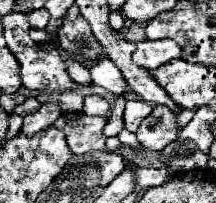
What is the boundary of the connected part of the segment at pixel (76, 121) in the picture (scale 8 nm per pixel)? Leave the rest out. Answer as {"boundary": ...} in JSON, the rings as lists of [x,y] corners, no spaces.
{"boundary":[[[62,113],[54,127],[64,131],[68,147],[74,155],[82,155],[88,151],[104,149],[106,135],[102,133],[106,117],[90,117],[86,113]]]}

